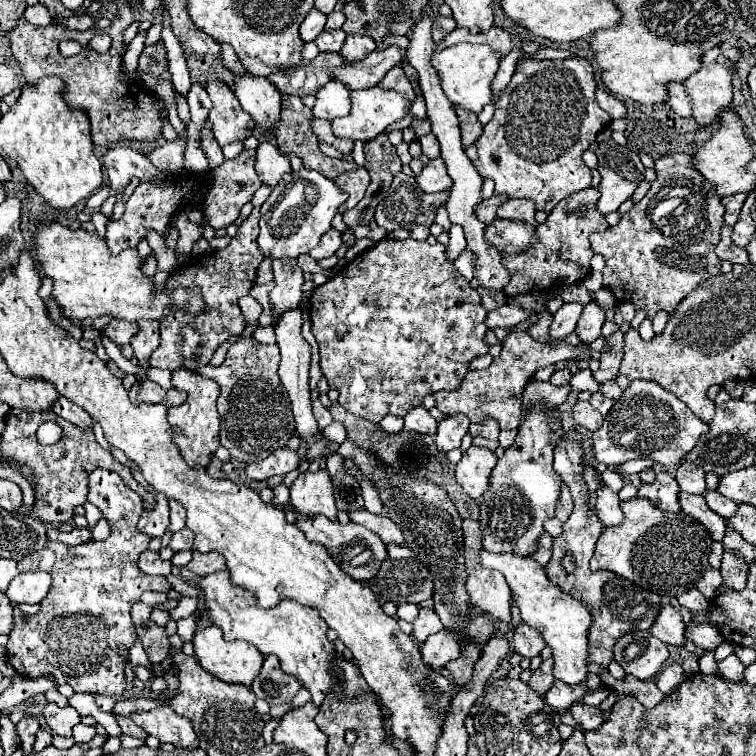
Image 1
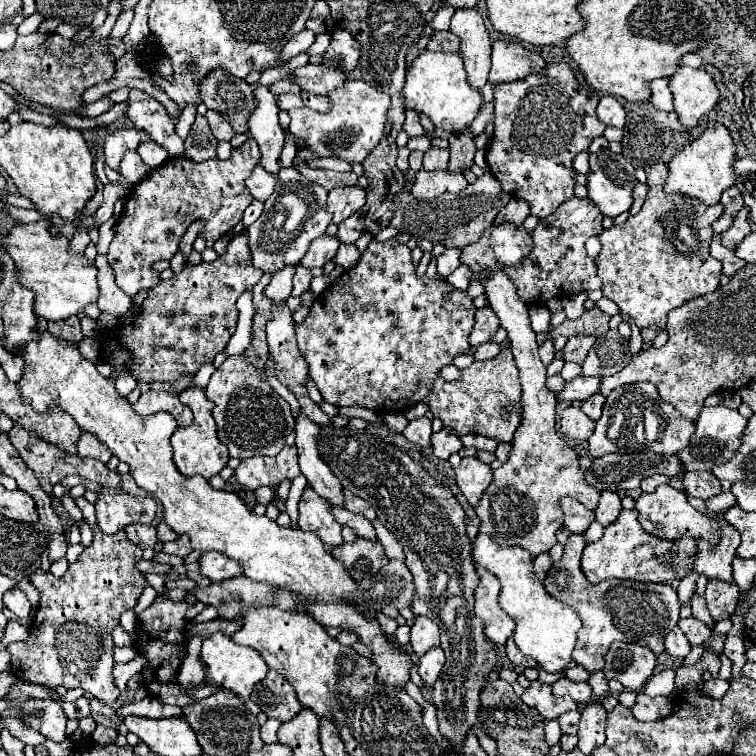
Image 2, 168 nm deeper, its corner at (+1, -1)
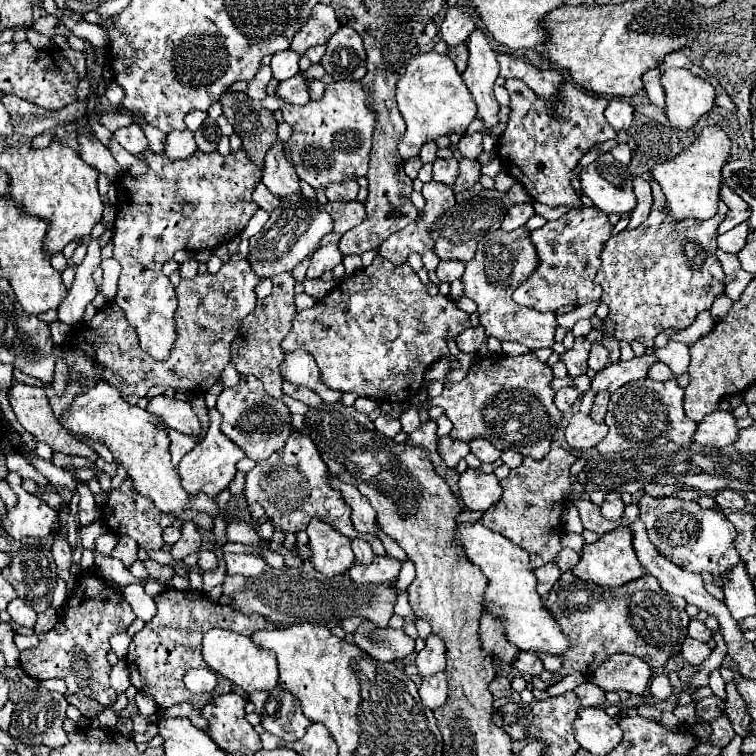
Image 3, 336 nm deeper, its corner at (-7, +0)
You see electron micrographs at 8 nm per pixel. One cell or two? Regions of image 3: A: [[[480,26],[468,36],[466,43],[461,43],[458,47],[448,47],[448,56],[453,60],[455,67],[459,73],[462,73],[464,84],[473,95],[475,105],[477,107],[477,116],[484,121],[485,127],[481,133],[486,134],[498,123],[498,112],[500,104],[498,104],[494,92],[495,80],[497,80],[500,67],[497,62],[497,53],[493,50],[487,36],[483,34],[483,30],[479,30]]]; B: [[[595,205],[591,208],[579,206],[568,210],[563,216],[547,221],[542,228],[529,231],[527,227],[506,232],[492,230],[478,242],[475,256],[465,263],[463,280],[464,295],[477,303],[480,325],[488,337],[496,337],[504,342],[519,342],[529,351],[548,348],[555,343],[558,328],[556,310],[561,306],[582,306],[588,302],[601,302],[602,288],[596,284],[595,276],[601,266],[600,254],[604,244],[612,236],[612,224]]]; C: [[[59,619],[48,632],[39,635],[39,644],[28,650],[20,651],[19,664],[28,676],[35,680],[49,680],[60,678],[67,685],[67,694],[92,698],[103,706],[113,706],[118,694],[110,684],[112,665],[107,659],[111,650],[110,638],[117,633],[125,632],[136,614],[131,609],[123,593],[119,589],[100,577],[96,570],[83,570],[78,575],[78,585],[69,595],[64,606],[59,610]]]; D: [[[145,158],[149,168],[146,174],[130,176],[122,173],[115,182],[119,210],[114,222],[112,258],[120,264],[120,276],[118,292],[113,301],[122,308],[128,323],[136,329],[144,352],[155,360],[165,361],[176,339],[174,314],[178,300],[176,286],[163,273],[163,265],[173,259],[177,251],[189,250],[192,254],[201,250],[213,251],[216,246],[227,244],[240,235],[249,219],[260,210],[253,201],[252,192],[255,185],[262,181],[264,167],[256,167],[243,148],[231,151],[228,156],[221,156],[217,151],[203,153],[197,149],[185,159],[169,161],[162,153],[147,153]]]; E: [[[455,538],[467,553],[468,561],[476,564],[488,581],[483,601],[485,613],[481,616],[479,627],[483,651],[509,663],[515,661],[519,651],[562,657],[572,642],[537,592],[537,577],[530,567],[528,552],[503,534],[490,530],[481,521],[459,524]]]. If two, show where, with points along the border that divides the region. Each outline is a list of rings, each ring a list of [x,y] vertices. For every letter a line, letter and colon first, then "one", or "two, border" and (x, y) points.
A: two, border (466, 43), (468, 55), (463, 72)
B: two, border (530, 231), (529, 237), (535, 248), (538, 263), (511, 296), (521, 305), (555, 312)
C: one
D: one
E: two, border (485, 612), (491, 612), (504, 620), (503, 633), (520, 650)

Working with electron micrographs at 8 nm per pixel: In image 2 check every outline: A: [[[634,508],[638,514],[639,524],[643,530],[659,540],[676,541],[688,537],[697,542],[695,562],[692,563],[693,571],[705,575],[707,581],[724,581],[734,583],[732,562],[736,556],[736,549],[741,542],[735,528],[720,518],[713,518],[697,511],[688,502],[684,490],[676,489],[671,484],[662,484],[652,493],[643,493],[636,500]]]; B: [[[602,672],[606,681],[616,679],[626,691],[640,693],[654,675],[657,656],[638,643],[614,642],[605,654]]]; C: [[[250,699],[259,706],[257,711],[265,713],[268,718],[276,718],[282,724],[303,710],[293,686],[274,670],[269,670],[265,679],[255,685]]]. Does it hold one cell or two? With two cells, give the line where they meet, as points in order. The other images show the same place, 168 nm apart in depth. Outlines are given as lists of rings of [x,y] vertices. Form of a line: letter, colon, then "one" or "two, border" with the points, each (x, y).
A: two, border (719, 518), (718, 522), (721, 525), (720, 541), (713, 546), (702, 539), (697, 542)
B: one
C: one

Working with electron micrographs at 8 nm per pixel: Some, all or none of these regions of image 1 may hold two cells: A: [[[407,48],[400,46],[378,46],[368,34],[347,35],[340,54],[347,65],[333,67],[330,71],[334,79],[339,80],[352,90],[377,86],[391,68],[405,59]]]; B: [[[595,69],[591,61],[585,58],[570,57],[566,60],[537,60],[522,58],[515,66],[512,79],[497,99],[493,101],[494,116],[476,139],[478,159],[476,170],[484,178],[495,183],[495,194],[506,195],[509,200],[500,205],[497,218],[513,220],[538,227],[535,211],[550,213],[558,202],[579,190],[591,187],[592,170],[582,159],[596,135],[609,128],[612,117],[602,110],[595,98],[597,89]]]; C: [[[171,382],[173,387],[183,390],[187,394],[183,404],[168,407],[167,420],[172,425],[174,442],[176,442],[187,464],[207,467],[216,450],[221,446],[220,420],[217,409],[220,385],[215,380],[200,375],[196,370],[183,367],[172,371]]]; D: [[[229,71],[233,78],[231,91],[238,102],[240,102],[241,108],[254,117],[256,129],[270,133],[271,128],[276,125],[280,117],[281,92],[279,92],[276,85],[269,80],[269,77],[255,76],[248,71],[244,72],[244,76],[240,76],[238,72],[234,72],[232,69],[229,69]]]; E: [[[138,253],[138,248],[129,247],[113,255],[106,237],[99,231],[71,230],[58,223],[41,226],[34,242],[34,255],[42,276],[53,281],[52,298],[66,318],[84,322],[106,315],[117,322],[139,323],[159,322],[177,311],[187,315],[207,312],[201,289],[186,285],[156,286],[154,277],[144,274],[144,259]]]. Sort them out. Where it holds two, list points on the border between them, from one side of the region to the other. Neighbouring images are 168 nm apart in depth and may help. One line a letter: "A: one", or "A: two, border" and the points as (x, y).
A: two, border (378, 46), (362, 59), (347, 63)
B: two, border (509, 199), (527, 198), (532, 202), (535, 210)
C: one
D: one
E: one

